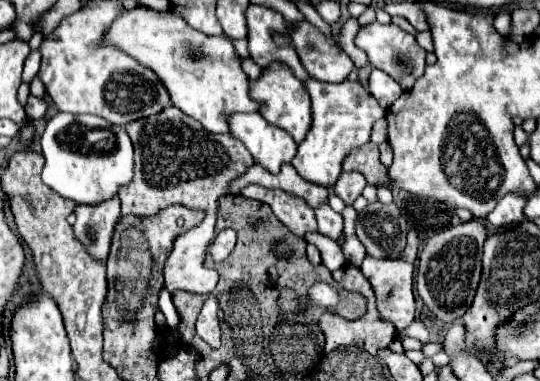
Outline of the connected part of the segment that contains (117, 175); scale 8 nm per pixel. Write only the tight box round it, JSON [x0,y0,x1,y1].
[40,112,134,206]

